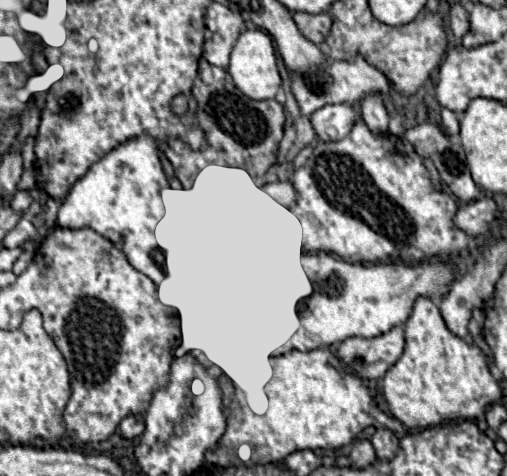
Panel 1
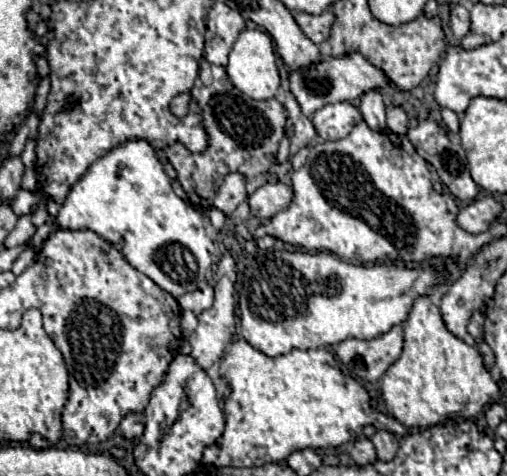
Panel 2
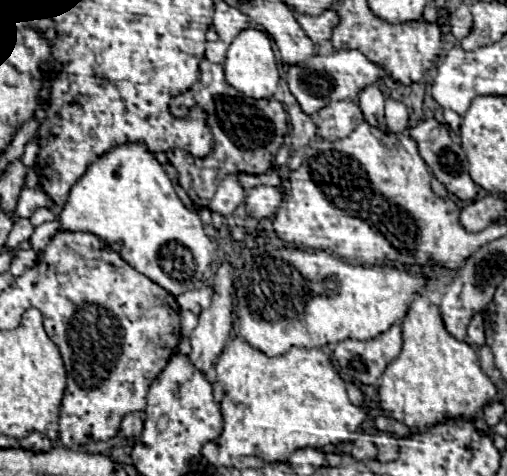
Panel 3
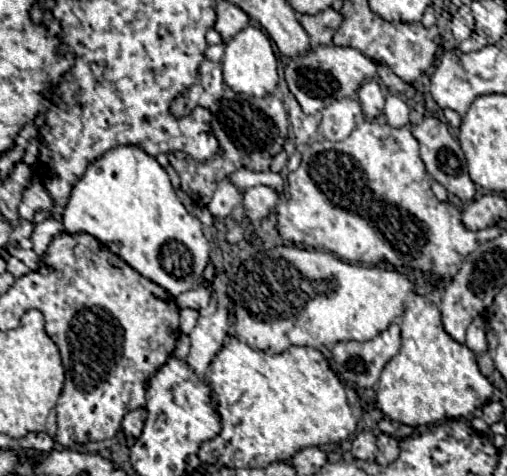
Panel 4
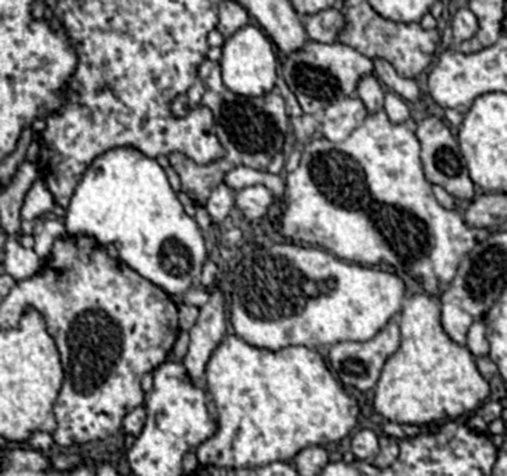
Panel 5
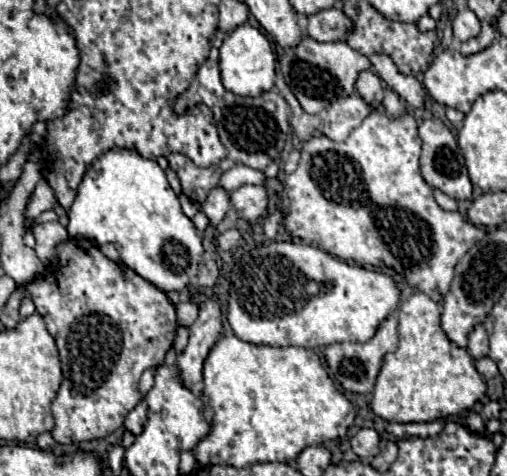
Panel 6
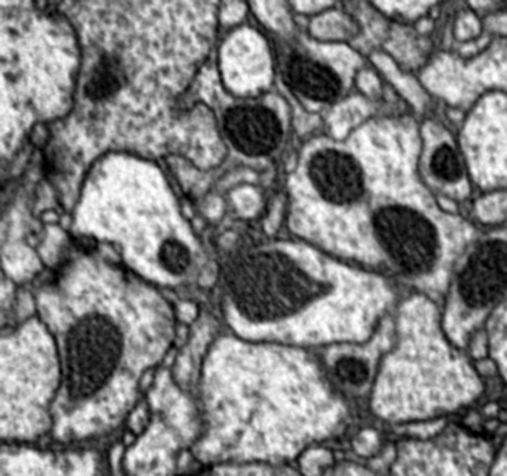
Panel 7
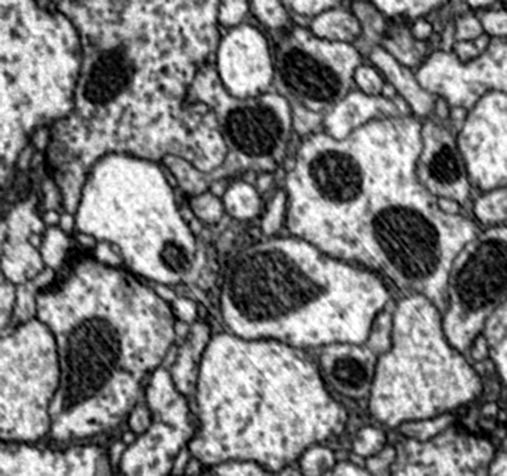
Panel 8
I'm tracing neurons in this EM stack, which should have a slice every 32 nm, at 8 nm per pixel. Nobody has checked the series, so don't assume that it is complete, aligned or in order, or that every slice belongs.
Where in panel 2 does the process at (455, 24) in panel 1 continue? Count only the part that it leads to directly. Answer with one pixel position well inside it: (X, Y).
(460, 16)

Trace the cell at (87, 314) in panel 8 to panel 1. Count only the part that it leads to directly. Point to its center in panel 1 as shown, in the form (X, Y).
(119, 335)

